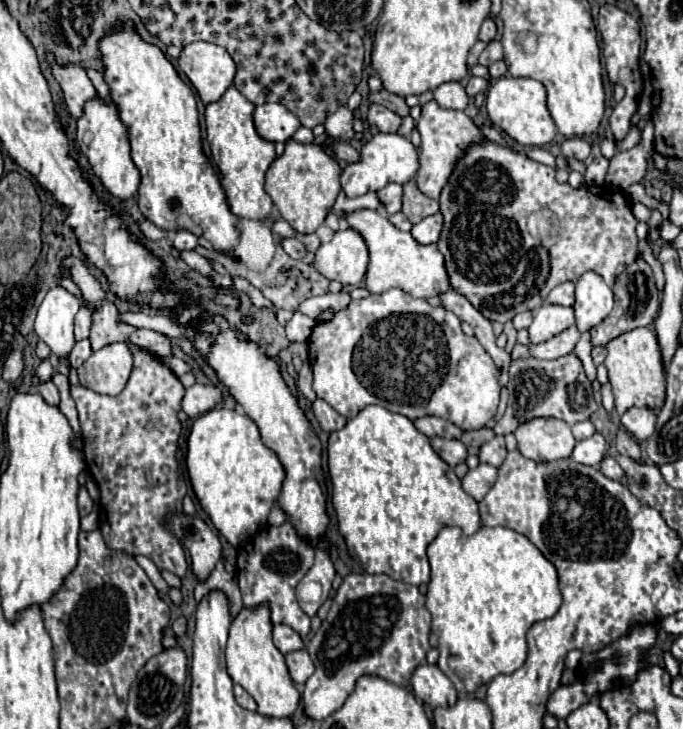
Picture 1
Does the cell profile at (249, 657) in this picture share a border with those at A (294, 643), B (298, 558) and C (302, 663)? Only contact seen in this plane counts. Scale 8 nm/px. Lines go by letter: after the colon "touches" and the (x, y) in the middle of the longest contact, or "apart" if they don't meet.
A: touches (273, 642)
B: touches (258, 606)
C: touches (288, 671)

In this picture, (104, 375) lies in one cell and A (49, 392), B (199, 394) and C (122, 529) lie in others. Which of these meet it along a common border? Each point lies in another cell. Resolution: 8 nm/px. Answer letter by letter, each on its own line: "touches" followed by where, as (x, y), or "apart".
A: apart
B: apart
C: touches (131, 367)

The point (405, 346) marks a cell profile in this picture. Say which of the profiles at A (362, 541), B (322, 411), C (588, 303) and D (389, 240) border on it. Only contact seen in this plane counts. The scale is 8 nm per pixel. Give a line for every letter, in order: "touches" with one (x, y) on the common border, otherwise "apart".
A: touches (383, 408)
B: touches (332, 407)
C: apart
D: touches (394, 288)

